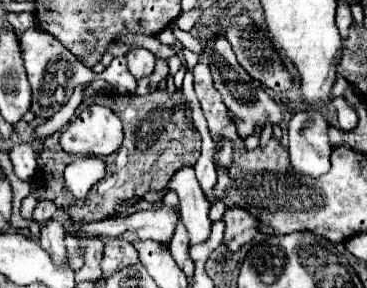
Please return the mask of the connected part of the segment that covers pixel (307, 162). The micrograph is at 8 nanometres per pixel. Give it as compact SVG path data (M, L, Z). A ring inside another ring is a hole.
M298 111L288 125L290 163L300 175L318 179L330 169L332 147L328 143L328 123L320 111Z

